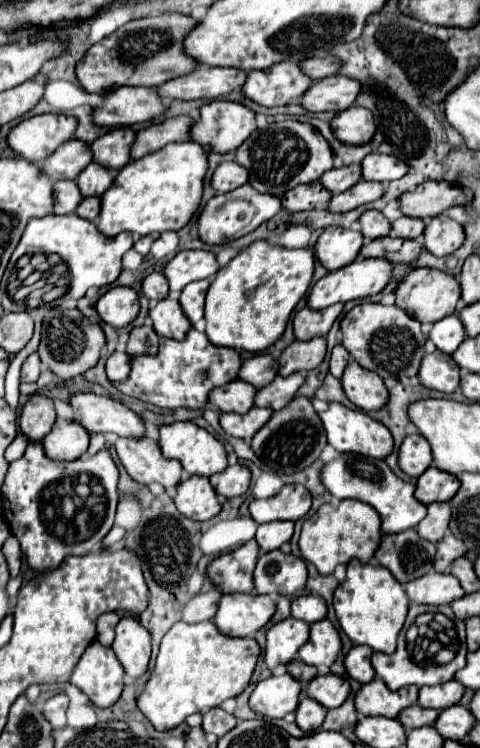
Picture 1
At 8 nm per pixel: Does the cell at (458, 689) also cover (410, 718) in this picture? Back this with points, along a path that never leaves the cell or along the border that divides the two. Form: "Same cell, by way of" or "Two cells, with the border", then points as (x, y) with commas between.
Two cells, with the border (418, 703), (420, 706), (423, 706), (424, 708), (433, 708), (434, 710), (440, 711)

